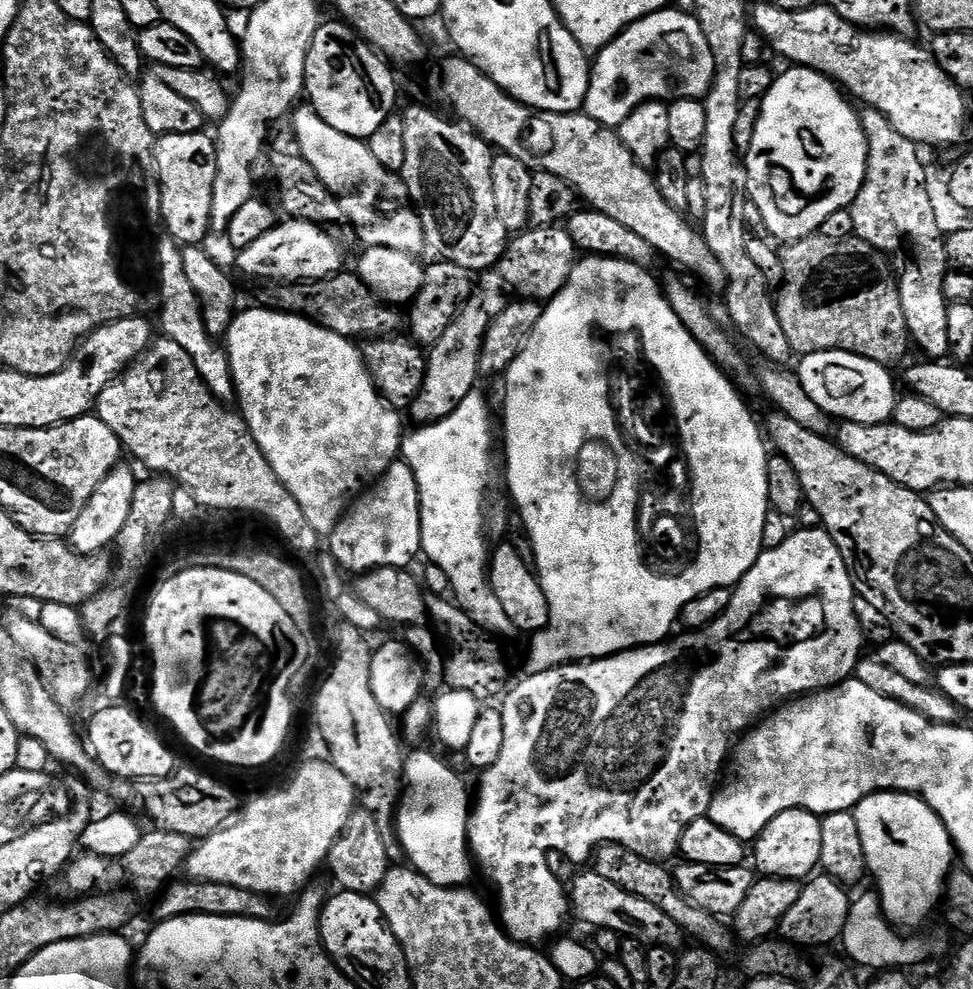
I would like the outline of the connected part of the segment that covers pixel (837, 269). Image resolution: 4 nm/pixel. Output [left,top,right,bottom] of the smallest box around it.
[776,234,910,366]

